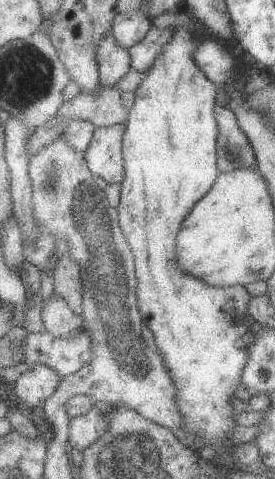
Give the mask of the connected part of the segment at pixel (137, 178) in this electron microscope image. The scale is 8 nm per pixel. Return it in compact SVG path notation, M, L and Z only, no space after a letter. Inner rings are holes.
M185 26L171 27L169 40L163 45L163 48L157 53L157 56L153 59L153 64L150 69L145 72L145 77L137 85L134 90L134 101L132 102L128 111L128 117L124 123L124 133L122 136L122 159L124 168L124 177L120 183L120 195L119 206L116 208L118 212L118 228L121 229L126 243L129 245L132 252L134 262L134 275L136 276L136 305L138 306L138 313L143 324L147 325L147 328L151 330L154 336L153 347L161 356L163 356L163 362L166 369L169 371L170 377L176 386L176 401L178 404L179 412L182 414L184 420L184 426L181 429L187 432L192 432L197 436L194 442L199 444L207 443L208 448L204 449L204 453L198 453L198 448L195 446L195 452L197 454L203 454L212 462L212 456L215 453L226 453L227 449L230 449L233 445L230 443L229 434L227 432L234 427L235 421L233 421L233 411L231 406L227 404L227 399L233 396L235 388L240 381L243 365L248 357L249 347L253 340L253 333L250 329L250 325L247 325L242 318L248 314L247 303L250 295L245 291L243 285L233 285L230 287L210 287L208 284L201 282L199 279L193 278L188 274L182 273L178 268L174 259L174 242L176 234L178 233L182 218L193 208L193 205L202 197L207 194L207 191L213 186L217 175L220 170L217 168L216 160L216 138L218 135L218 128L215 120L214 108L217 106L215 101L215 87L203 73L199 70L197 64L193 60L193 53L201 42L201 38L190 31Z

